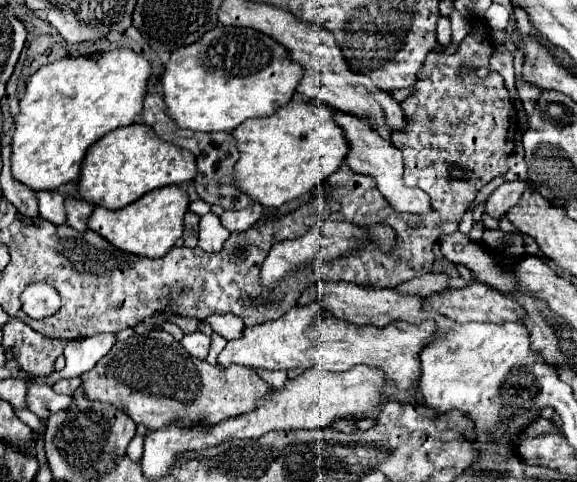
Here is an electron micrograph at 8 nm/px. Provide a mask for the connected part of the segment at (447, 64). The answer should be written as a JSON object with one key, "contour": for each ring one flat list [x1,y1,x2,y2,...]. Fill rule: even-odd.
{"contour":[[472,19,472,31,458,45,458,51,454,55,442,57,440,51,442,47,426,57,424,67,418,73,416,93,402,101,404,113,408,117,408,133,392,133,394,145,404,153,404,159,408,159,408,181,414,181,416,187,424,189,430,195,432,213,412,215,394,211,376,189,372,177,366,175,356,175,354,179,350,179,348,189,342,189,346,191,346,201,340,201,344,203,342,209,350,209,350,219,344,215,346,221,358,225,388,223,396,229,400,237,400,253,396,257,398,283,424,275,432,269,432,245,440,239,440,235,454,233,458,229,464,211,474,201,480,187,508,171,506,159,514,151,514,133,518,129,516,111,510,105,504,79,496,71,488,71,484,77,458,73,460,63,470,63,476,69,488,67,492,45,482,21],[450,165,460,165,468,169,470,175,464,181,450,181]]}

